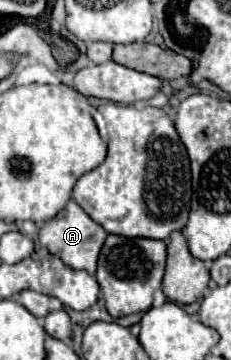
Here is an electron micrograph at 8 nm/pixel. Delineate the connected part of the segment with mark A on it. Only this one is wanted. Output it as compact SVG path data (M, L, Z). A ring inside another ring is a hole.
M73 199L51 221L47 221L39 231L39 241L43 247L49 249L49 253L61 257L61 261L65 265L69 265L73 269L83 269L91 275L95 275L97 257L99 257L99 251L101 251L105 239L107 239L107 231L99 223L95 223Z

